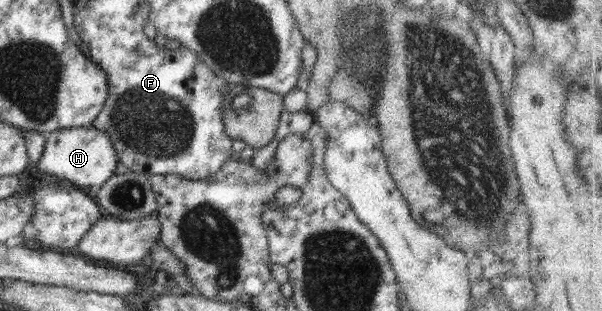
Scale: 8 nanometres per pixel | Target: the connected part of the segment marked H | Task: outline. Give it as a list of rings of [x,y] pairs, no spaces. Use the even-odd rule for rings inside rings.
[[[91,126],[62,128],[47,134],[45,151],[37,167],[40,173],[68,180],[78,189],[95,191],[116,175],[119,157],[106,133]]]

